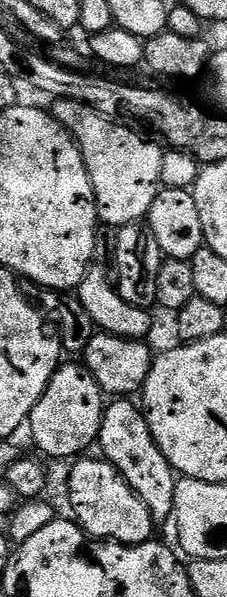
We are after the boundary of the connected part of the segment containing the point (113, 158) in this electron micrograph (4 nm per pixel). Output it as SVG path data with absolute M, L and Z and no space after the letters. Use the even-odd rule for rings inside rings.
M55 101L53 107L53 116L74 137L81 151L87 174L93 183L95 210L99 212L100 222L112 227L142 222L150 214L161 188L161 159L164 150L154 140L151 142L138 137L134 128L103 117L76 101Z

